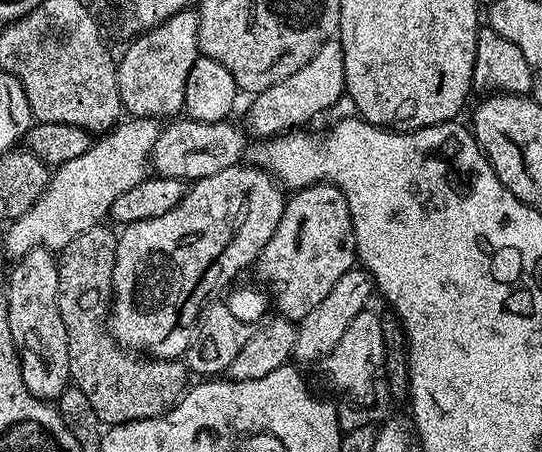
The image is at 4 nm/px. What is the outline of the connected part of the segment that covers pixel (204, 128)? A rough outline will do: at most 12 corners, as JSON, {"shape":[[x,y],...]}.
{"shape":[[178,117],[160,127],[151,170],[215,176],[242,161],[247,134],[233,120]]}

